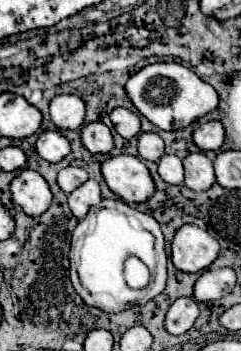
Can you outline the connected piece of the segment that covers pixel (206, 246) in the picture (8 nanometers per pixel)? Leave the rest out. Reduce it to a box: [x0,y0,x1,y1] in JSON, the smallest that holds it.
[171,225,219,273]

